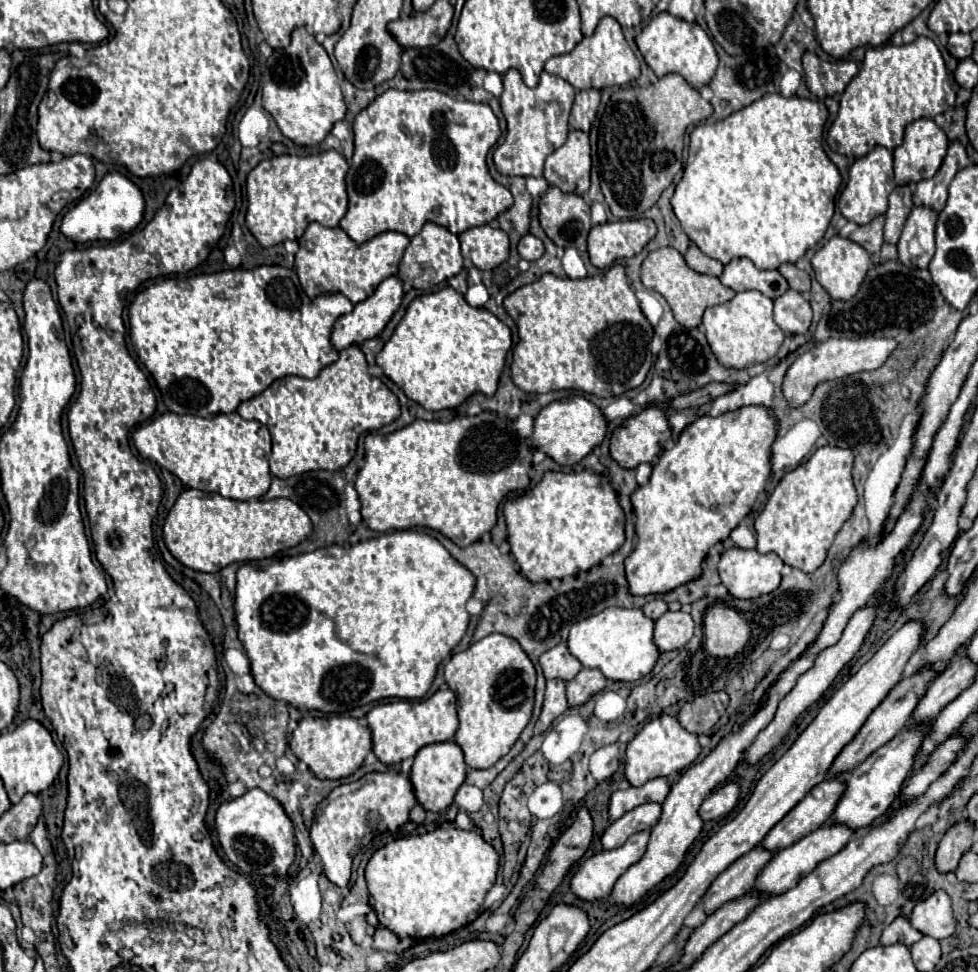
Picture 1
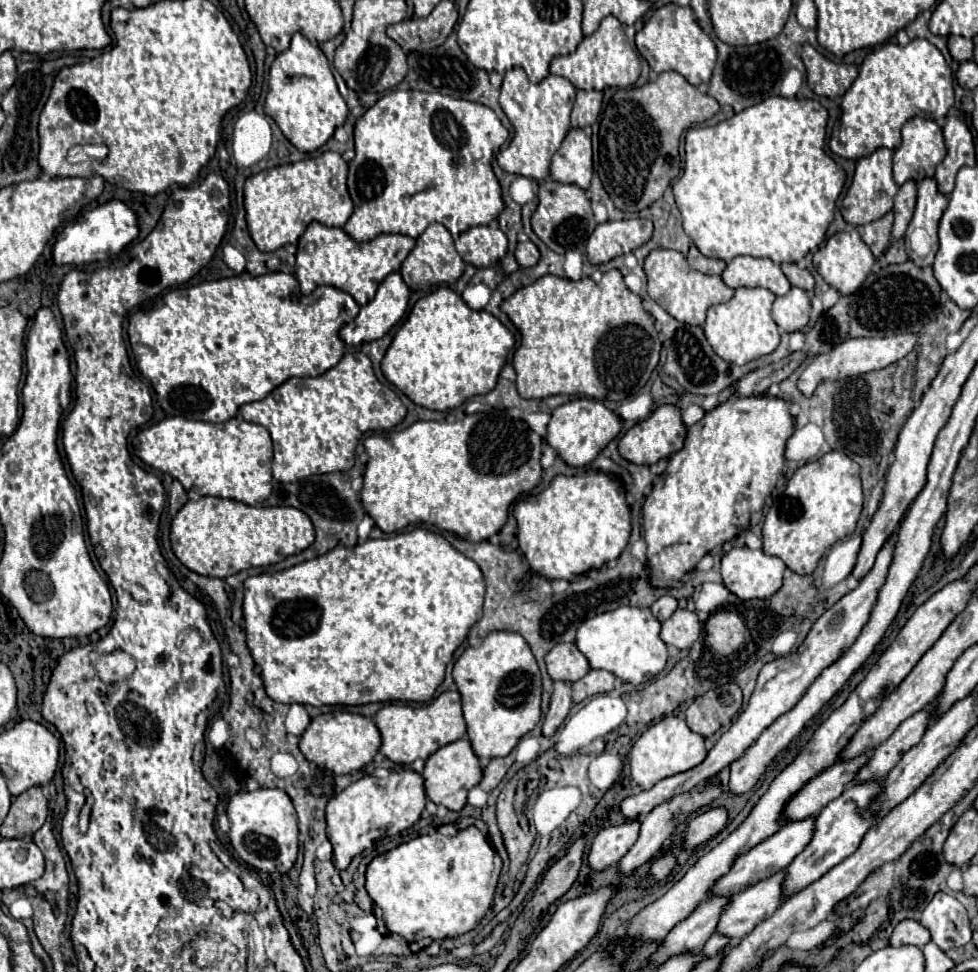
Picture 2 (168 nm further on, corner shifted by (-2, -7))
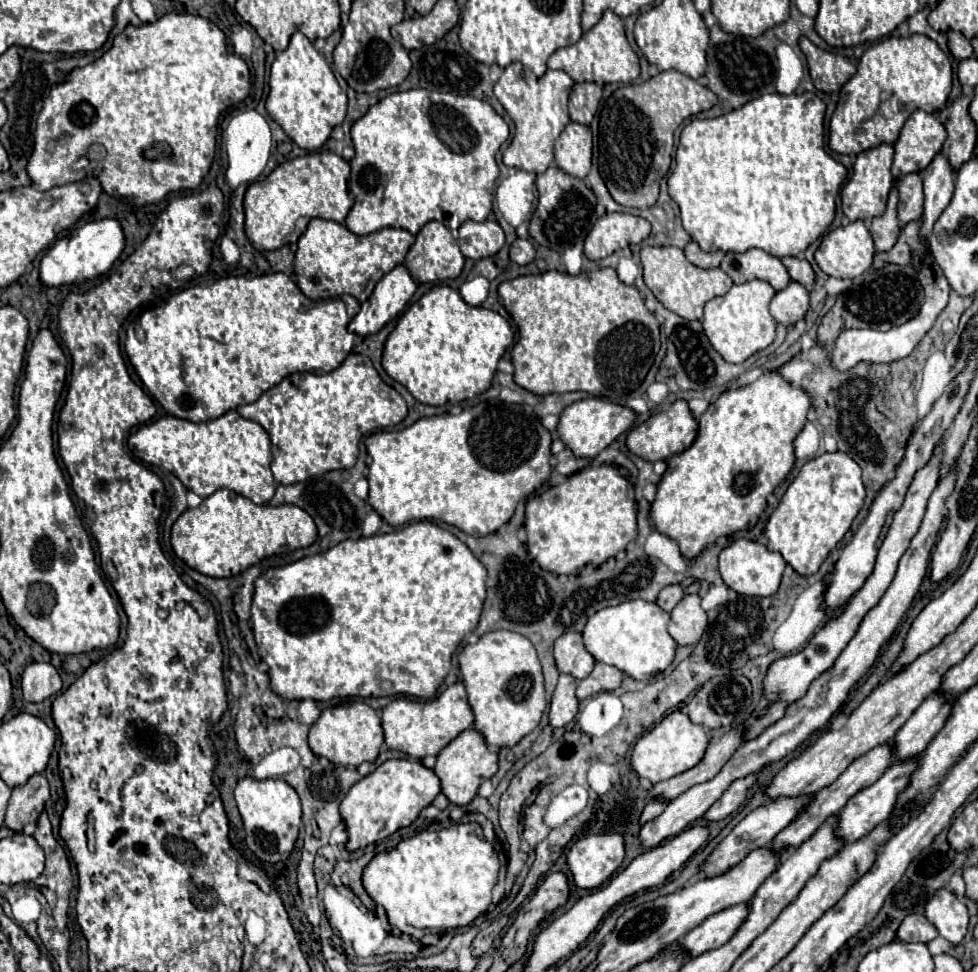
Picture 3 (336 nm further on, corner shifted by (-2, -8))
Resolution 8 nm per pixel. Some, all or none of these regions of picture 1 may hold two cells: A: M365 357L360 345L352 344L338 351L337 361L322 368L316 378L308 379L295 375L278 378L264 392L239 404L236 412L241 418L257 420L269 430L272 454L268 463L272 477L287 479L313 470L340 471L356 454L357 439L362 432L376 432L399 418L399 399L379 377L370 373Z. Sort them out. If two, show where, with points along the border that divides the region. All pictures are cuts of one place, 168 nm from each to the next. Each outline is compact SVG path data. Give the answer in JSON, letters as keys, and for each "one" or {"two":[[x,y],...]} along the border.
{"A":"one"}

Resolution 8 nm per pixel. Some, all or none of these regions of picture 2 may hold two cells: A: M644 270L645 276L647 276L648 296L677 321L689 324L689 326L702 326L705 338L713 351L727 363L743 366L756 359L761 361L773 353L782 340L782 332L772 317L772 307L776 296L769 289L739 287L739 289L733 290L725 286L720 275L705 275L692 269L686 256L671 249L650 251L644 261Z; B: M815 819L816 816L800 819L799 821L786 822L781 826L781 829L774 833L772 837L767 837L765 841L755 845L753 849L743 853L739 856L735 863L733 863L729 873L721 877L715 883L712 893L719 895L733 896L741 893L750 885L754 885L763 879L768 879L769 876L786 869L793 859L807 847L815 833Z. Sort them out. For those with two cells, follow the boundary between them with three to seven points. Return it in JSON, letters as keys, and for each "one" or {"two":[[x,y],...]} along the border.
{"A":{"two":[[735,290],[728,300],[720,304],[714,304],[706,311],[703,326]]},"B":"one"}

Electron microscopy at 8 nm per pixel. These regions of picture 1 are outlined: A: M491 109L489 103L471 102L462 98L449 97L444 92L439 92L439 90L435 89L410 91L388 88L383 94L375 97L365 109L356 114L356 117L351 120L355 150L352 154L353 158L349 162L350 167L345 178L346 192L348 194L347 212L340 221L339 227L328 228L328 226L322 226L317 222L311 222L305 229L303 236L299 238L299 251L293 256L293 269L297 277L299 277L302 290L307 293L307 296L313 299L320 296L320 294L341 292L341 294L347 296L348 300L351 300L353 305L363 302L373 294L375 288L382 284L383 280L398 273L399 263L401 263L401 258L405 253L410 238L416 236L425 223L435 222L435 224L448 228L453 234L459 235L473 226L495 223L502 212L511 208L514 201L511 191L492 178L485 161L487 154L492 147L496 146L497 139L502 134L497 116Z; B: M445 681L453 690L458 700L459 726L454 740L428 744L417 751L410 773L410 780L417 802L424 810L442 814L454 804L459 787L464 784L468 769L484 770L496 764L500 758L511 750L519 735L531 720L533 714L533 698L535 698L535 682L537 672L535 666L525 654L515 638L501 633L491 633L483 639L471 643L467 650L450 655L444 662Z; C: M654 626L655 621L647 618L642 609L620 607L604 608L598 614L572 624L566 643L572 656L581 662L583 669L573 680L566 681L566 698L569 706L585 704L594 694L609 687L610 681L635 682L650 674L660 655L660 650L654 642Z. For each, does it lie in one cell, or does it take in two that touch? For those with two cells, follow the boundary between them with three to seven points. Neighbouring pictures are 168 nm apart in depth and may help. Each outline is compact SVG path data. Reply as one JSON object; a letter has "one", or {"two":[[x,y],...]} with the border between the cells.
{"A":{"two":[[339,227],[354,241],[359,243],[377,233],[388,230],[400,231],[409,239]]},"B":{"two":[[454,740],[460,747],[468,768]]},"C":{"two":[[583,667],[596,667],[609,682]]}}

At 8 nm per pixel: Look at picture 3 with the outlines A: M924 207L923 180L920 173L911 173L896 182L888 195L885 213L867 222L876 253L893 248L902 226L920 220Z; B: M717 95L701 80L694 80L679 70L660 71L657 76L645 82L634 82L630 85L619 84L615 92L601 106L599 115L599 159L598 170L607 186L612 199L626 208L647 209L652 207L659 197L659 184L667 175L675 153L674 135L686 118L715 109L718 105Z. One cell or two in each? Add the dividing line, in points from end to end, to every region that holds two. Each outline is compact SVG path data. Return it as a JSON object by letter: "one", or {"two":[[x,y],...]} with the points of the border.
{"A":{"two":[[895,186],[897,189],[897,218],[901,227]]},"B":"one"}

